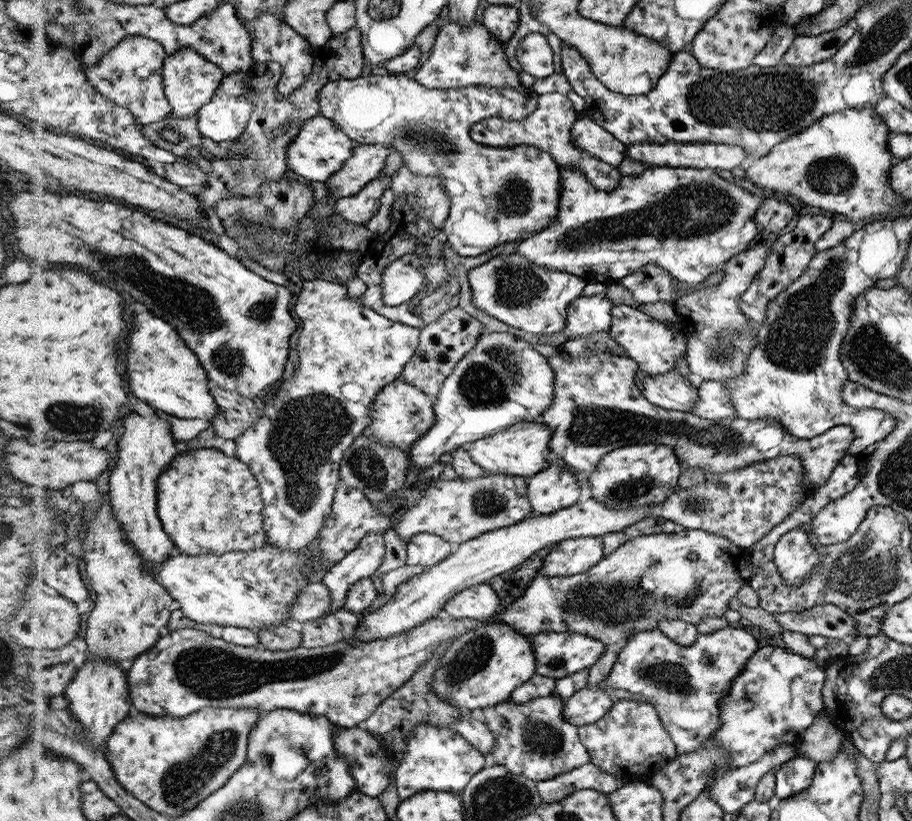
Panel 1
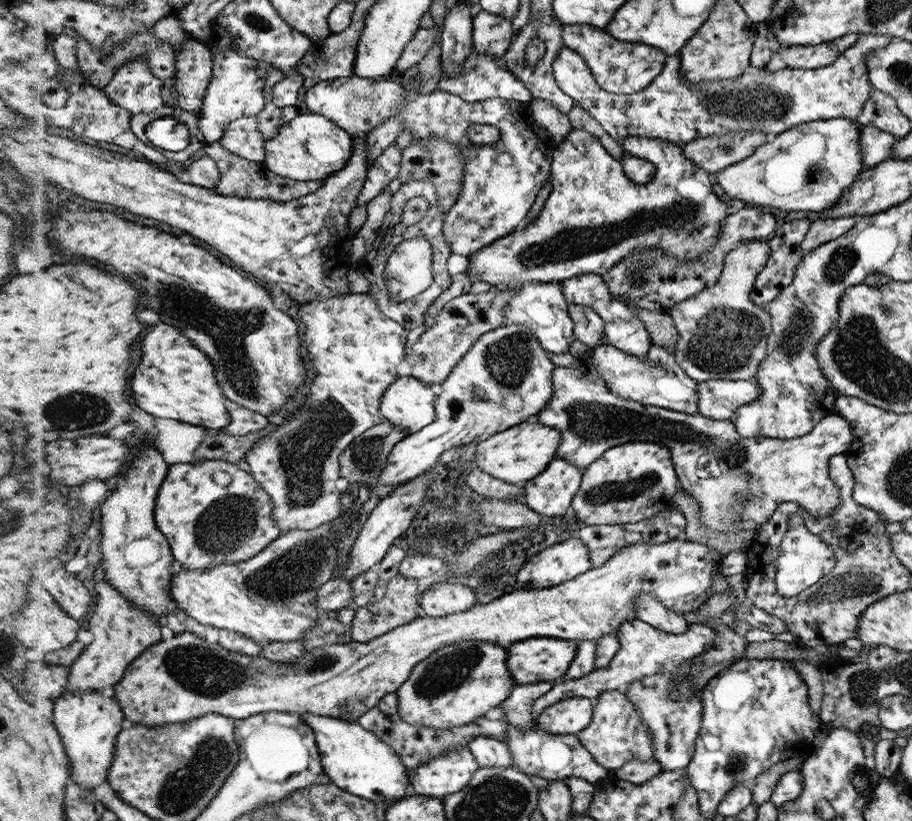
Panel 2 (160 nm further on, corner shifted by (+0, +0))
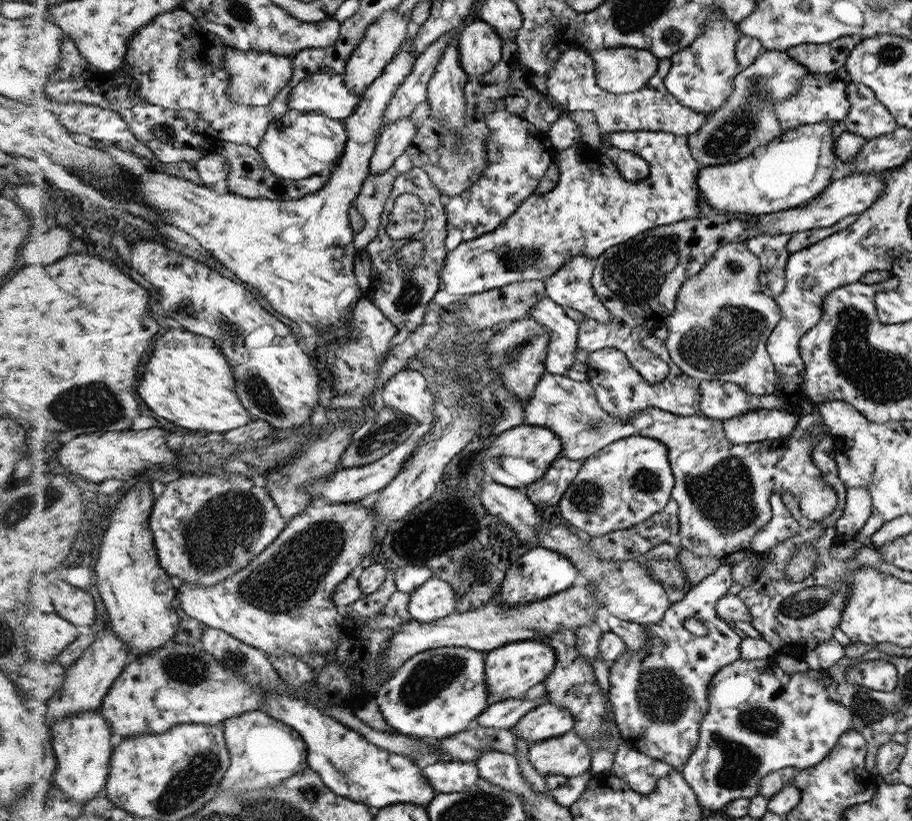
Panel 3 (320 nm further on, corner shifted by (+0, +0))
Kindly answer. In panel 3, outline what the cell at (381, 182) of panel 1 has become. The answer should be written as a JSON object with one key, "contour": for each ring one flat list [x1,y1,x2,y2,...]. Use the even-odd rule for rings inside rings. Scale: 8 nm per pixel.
{"contour":[[410,116,399,118,381,129,377,146,369,160,370,173,380,174,392,167,394,160,403,154,414,140,418,129,419,123]]}

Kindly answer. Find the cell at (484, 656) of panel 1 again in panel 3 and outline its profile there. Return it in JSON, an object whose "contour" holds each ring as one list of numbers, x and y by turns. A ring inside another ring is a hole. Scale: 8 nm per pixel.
{"contour":[[454,646,433,648,410,657,374,694,387,725,402,735,430,742,452,737,473,726,488,706,484,654]]}

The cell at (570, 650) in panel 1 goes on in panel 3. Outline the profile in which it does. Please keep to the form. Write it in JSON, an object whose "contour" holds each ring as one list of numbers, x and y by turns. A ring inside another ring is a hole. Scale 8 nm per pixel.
{"contour":[[537,639,514,641,487,651,485,655,485,685,489,696,500,696,501,700,522,699,533,686,543,682,553,672,557,654,553,646]]}

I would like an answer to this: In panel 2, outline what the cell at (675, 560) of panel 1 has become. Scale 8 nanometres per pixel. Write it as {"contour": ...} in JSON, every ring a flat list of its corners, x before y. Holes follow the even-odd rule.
{"contour":[[672,540,664,544,633,544,619,550,600,568,587,570,580,577,563,582,550,588,534,590,515,590,483,605,474,605,461,613,445,617,416,617,399,624,386,634,370,642,352,641,346,644,325,644,312,652,305,651,292,662,274,662,263,656,248,656,232,652,219,642,208,643,206,639,192,632,177,633,168,641,160,641,151,646,140,658,130,665,124,680,115,685,112,692,122,705,128,724,162,726,194,718,202,718,212,713,224,714,228,718,247,719,257,714,272,711,288,713,312,713,341,718,356,722,367,710,388,693,405,684,411,670,426,657,437,650,462,641,485,640,508,648,518,641,529,638,562,638,566,640,594,640,608,633,616,635,623,622,635,618,635,602,641,594,654,595,662,604,674,612,683,614,696,610,708,601,710,574,718,560,716,550,702,542]]}

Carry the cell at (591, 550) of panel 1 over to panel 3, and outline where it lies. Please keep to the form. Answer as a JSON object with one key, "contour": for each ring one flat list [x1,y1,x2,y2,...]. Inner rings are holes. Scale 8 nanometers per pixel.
{"contour":[[536,546,525,552,509,566,501,584,499,602,516,606,517,604,529,604,529,602,553,596,553,594,566,590,573,585,578,578,578,573,577,567,564,554,548,550,543,546]]}

